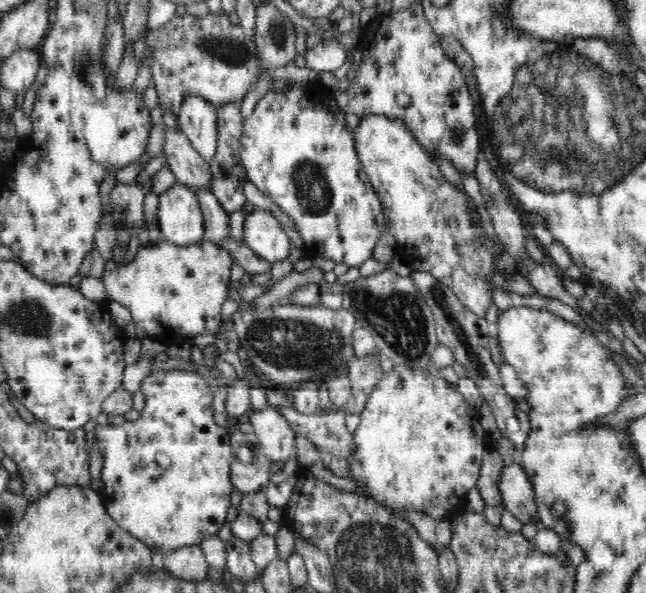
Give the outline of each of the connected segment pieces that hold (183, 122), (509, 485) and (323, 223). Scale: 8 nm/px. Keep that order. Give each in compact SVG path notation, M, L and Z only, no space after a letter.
M188 93L177 114L178 129L190 139L193 148L210 164L217 153L217 109L194 93Z
M514 463L502 469L499 488L505 509L508 509L518 520L523 524L540 522L532 483L527 471L520 465Z
M284 88L283 91L273 92L267 91L255 105L252 114L244 119L243 131L239 136L239 154L241 155L241 162L248 181L255 184L260 192L268 195L273 202L275 202L286 214L293 218L295 226L305 244L305 246L312 246L316 248L321 256L326 256L336 263L344 263L349 267L360 267L363 262L372 257L373 248L380 236L380 232L385 230L385 218L382 212L382 203L380 197L376 194L371 185L370 179L364 170L362 161L359 160L354 146L354 130L346 123L346 113L338 107L336 99L332 96L332 92L318 96L320 100L314 102L314 98L310 98L302 88Z

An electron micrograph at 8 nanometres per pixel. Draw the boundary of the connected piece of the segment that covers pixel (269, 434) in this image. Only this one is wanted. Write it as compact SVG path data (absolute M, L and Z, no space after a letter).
M269 404L265 407L247 414L245 419L252 425L266 457L272 462L284 462L295 452L296 434L277 408Z

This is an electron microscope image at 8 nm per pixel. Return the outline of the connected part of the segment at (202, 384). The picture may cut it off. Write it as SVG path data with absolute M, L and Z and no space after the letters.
M153 370L142 380L140 390L146 399L144 410L140 412L140 418L136 422L125 420L123 424L111 421L111 424L96 426L95 439L98 443L98 450L102 452L104 458L100 480L104 485L104 490L100 490L102 501L105 504L107 513L118 523L122 530L142 541L150 547L151 552L158 552L165 556L172 549L181 546L198 545L210 536L218 534L218 530L226 523L226 512L230 508L231 496L233 493L232 482L230 480L230 463L233 457L233 446L231 445L230 433L222 426L214 422L214 409L212 401L214 394L210 391L209 382L205 376L201 376L196 370Z

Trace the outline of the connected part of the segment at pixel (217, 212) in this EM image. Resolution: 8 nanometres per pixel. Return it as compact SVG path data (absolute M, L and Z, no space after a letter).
M192 188L198 195L200 207L202 207L202 216L204 217L205 240L210 240L218 246L222 244L222 240L230 233L229 216L224 207L220 205L220 201L211 190L200 190Z

